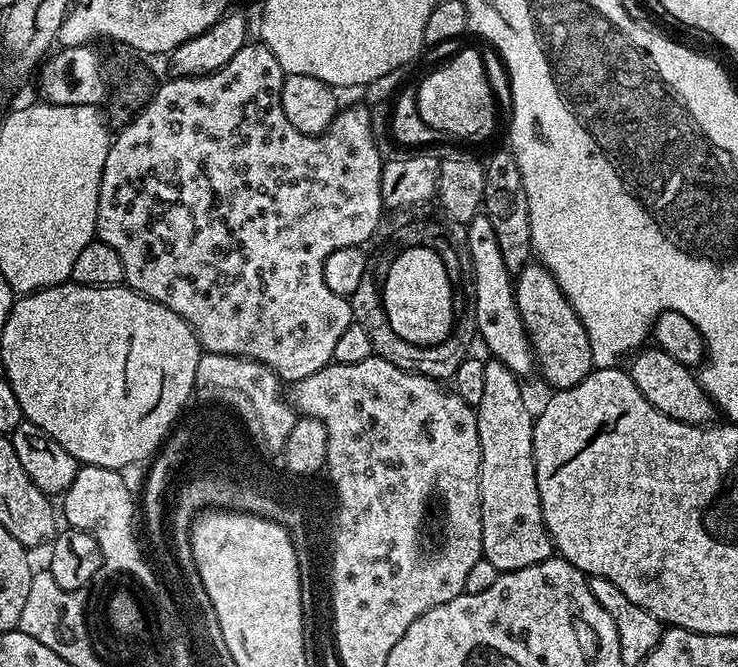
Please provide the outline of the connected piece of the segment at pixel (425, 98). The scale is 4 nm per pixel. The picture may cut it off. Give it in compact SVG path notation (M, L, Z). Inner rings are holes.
M461 47L456 55L449 57L439 66L431 69L432 73L421 84L415 85L419 113L437 134L444 132L448 136L461 136L464 140L484 140L496 128L496 100L492 97L492 84L488 81L488 68L476 48Z

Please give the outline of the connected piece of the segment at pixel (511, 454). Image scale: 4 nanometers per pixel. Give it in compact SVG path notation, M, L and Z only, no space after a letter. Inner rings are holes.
M495 358L484 360L485 383L482 402L474 409L478 422L478 442L480 443L480 501L482 502L482 546L483 559L494 562L500 573L522 570L553 555L552 540L544 529L544 515L538 494L536 467L532 453L533 409L528 409L524 392L520 389L521 377L516 376Z

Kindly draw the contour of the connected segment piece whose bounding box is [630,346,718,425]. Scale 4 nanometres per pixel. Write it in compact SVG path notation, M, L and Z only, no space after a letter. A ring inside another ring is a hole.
M655 346L641 347L631 357L631 360L630 371L634 386L638 386L638 390L642 390L642 394L646 398L646 402L650 402L658 410L662 410L662 414L687 424L702 425L707 425L715 417L712 415L717 415L716 405L708 397L706 390L700 384L697 373L689 365L670 358L670 354L666 354Z

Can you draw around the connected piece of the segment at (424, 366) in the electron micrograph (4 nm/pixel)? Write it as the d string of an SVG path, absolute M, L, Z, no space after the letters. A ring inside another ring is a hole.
M364 277L362 282L357 285L354 294L348 298L351 306L353 323L362 326L362 330L369 336L370 346L373 355L382 358L383 361L390 362L392 366L400 370L406 370L408 373L417 373L419 376L430 377L437 382L448 382L462 362L469 359L469 350L476 342L478 336L477 318L474 314L464 314L457 317L453 325L451 336L448 336L438 344L431 344L429 347L419 347L417 344L408 343L404 338L399 338L398 334L390 327L383 301L381 287L372 281L371 277Z

